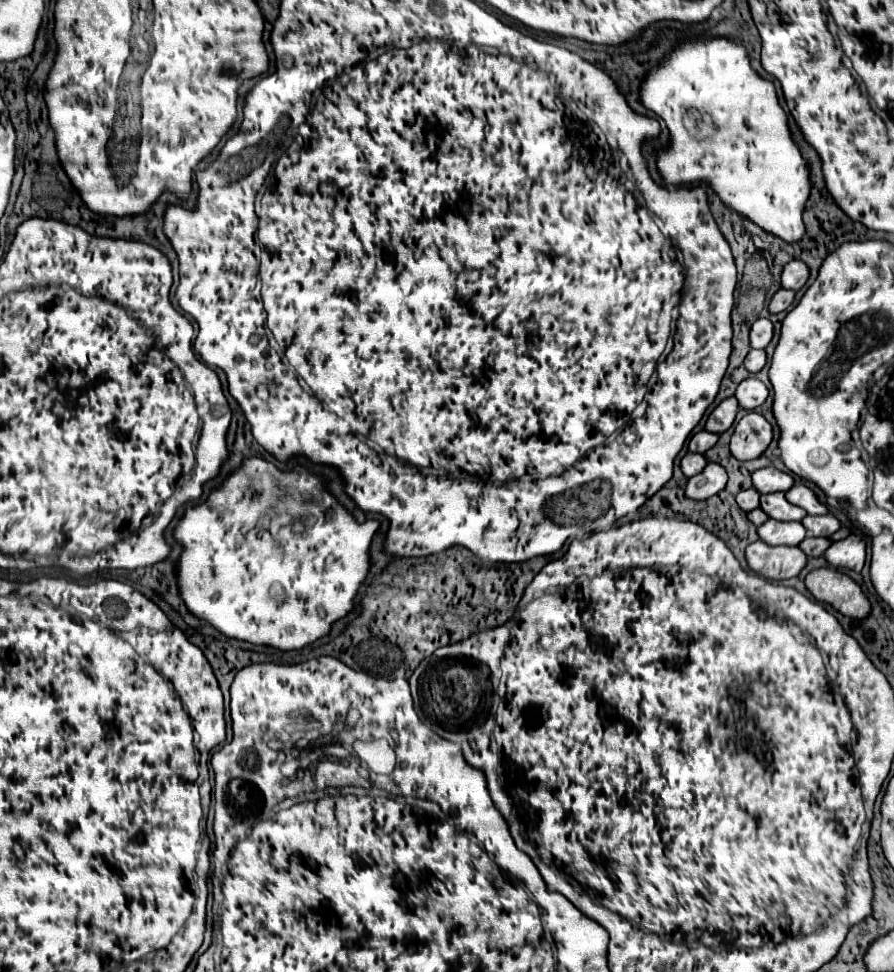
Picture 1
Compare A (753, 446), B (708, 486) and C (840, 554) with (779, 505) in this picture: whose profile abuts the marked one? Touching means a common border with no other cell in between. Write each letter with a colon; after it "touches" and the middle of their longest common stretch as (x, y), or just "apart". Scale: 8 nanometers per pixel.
A: apart
B: apart
C: apart

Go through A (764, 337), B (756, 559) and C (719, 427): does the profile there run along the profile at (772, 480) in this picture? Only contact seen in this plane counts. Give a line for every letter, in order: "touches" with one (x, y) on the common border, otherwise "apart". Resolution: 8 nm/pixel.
A: apart
B: apart
C: apart

